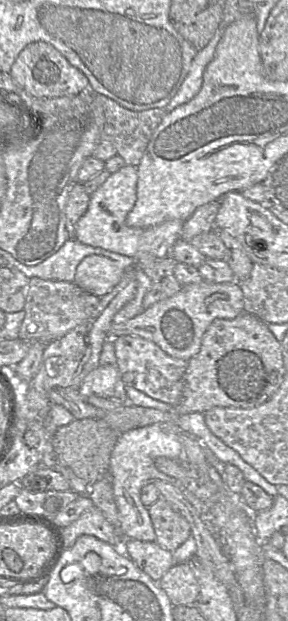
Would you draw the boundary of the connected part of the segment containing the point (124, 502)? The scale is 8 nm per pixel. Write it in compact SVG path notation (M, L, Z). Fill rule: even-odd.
M154 423L138 427L121 434L112 450L108 472L113 478L113 494L118 510L119 534L123 539L135 539L146 542L156 542L156 535L146 508L141 500L141 488L154 480L170 482L175 486L181 485L180 481L159 471L155 467L158 457L187 461L180 441L182 432L176 423Z

